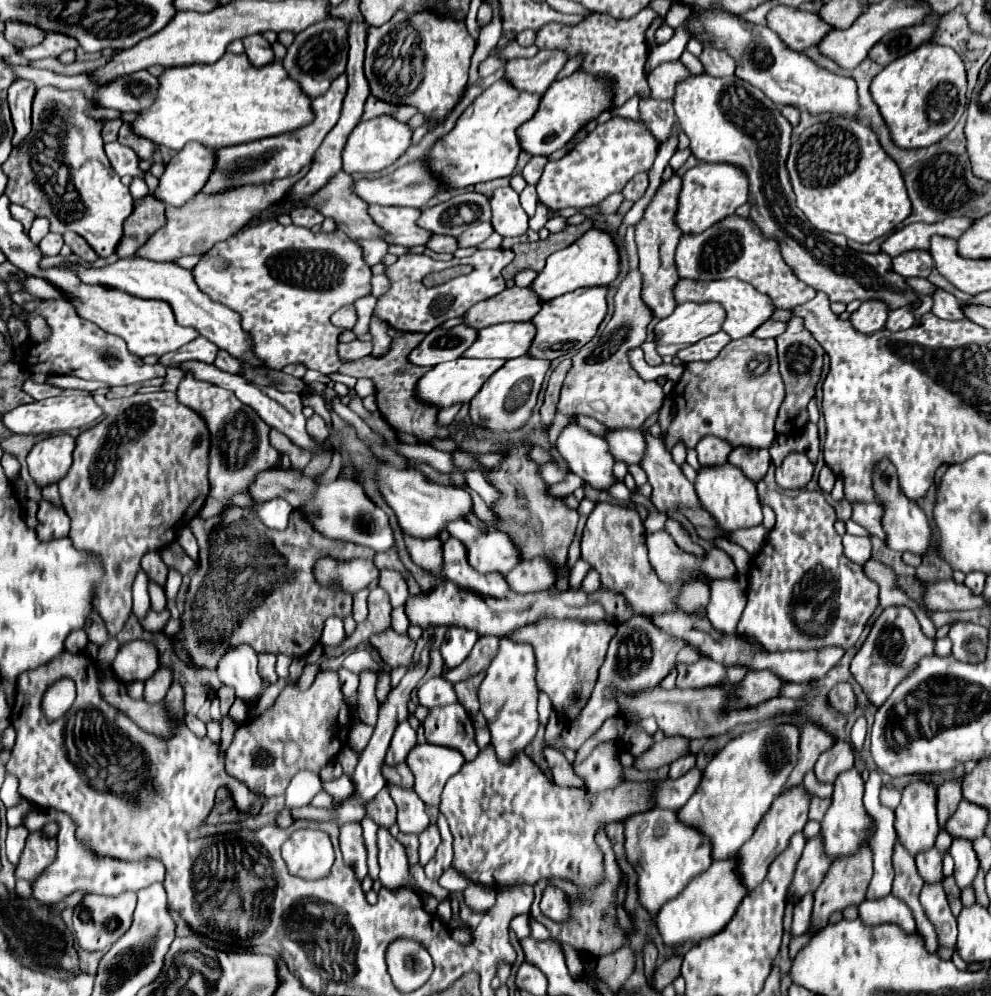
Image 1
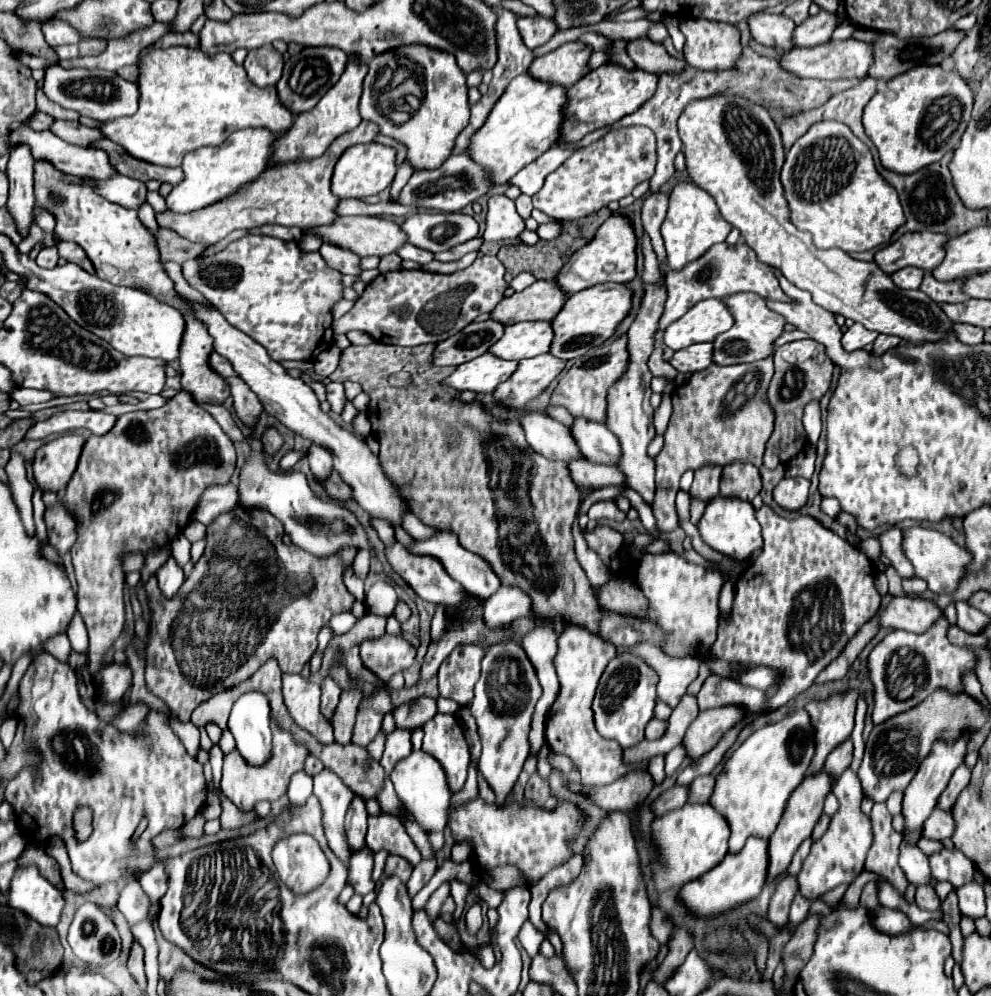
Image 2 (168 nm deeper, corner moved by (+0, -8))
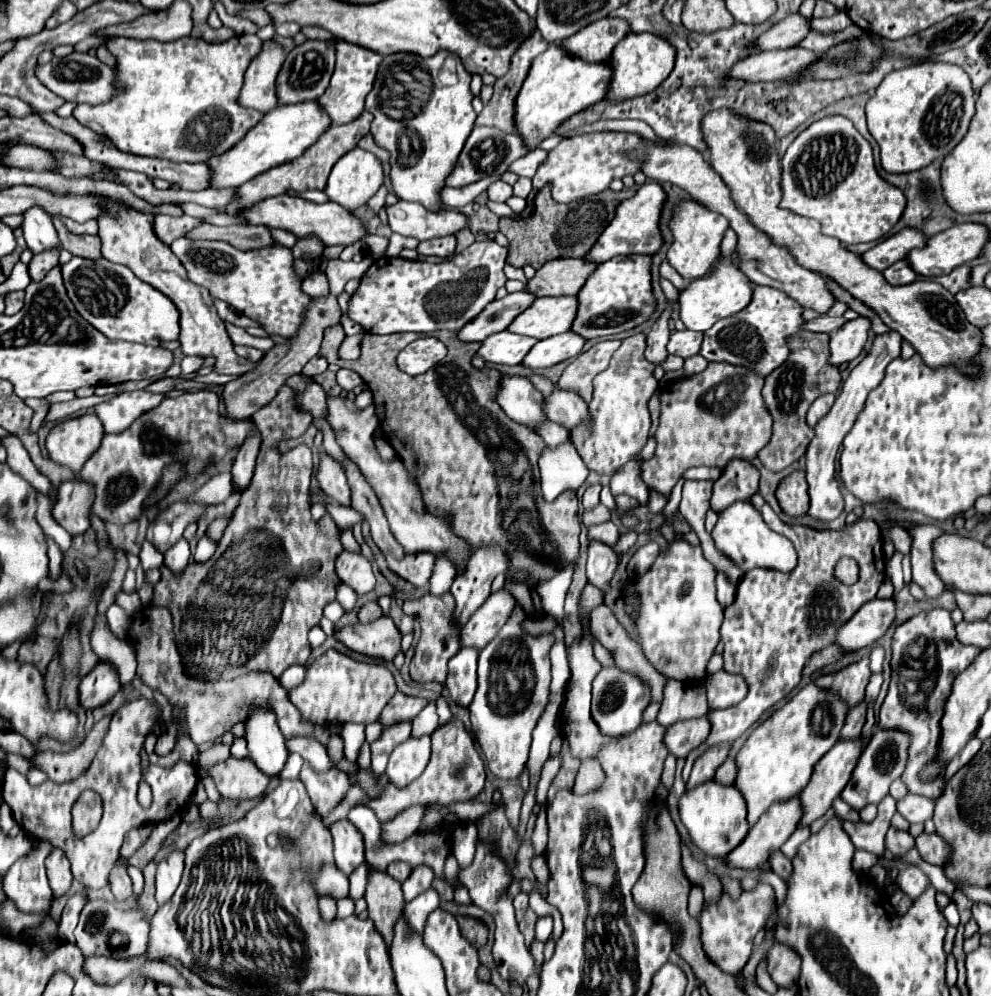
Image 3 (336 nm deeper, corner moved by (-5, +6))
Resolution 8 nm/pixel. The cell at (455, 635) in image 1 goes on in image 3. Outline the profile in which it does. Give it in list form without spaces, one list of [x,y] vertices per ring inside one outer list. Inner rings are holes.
[[[461,648],[449,662],[449,676],[445,684],[451,692],[451,700],[467,708],[477,690],[477,650]]]

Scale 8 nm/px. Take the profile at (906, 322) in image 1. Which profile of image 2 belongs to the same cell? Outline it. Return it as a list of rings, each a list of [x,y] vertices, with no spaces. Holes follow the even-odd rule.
[[[880,334],[880,336],[874,340],[874,348],[872,348],[872,352],[874,352],[874,354],[882,354],[882,352],[886,352],[886,350],[898,346],[900,342],[902,342],[902,338],[898,338],[898,336]]]

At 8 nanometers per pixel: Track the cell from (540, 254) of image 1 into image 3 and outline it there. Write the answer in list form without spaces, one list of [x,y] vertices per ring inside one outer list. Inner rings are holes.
[[[543,186],[535,196],[535,212],[527,220],[523,222],[513,222],[507,218],[499,220],[499,232],[505,234],[509,240],[507,262],[517,268],[533,266],[535,270],[539,270],[547,260],[553,258],[581,258],[595,246],[601,232],[609,226],[609,222],[615,216],[615,208],[633,194],[635,188],[631,190],[625,188],[621,192],[603,190],[601,194],[589,198],[581,198],[569,204],[559,204],[551,198],[549,186]]]

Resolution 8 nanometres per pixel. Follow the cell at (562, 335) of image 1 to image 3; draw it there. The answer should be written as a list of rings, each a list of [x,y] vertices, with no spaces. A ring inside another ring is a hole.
[[[635,254],[635,256],[619,256],[611,258],[589,276],[587,284],[579,290],[579,312],[573,322],[573,332],[583,338],[601,338],[613,336],[631,328],[641,326],[655,312],[655,296],[651,288],[651,256]]]

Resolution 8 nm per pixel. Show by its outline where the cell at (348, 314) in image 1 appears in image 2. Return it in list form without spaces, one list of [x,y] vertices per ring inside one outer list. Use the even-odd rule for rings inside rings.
[[[496,256],[476,258],[472,266],[454,274],[434,274],[426,270],[394,270],[380,274],[374,282],[370,282],[354,308],[342,318],[334,320],[332,328],[334,334],[362,330],[382,344],[436,344],[460,332],[476,316],[488,314],[504,298],[506,288],[508,286],[504,282],[504,266]]]

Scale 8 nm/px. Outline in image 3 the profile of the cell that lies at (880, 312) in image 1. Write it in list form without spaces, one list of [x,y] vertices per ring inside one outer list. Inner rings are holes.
[[[855,318],[841,326],[839,330],[829,334],[829,364],[841,366],[851,362],[863,352],[863,346],[867,342],[867,320],[865,318]]]

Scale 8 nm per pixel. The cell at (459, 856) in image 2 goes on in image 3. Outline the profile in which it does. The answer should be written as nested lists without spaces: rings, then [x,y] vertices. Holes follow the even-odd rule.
[[[511,618],[499,630],[497,638],[479,654],[479,688],[469,704],[469,720],[473,734],[485,754],[487,768],[501,780],[515,780],[525,768],[533,728],[547,706],[551,664],[549,648],[555,638],[551,634],[531,636],[521,628],[523,618]]]

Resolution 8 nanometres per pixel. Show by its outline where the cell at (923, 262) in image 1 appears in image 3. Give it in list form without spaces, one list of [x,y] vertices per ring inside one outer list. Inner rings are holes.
[[[905,260],[891,264],[887,270],[883,270],[883,276],[891,286],[903,286],[917,280],[917,274],[911,270],[911,266],[907,266]]]

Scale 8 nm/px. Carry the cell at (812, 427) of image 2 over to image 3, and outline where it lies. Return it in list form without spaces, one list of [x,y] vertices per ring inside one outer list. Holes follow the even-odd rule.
[[[823,394],[823,396],[819,396],[819,400],[815,400],[811,404],[809,412],[807,412],[807,424],[813,428],[831,410],[833,402],[835,402],[835,394]]]

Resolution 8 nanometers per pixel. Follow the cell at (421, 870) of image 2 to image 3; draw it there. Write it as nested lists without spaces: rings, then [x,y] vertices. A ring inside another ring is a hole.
[[[417,866],[411,876],[401,884],[403,888],[403,896],[405,896],[405,902],[411,902],[415,900],[421,892],[425,892],[433,882],[433,874],[431,870],[427,870],[427,866]]]

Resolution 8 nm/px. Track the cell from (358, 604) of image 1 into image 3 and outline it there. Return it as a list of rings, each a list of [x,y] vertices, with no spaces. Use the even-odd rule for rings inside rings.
[[[339,526],[339,540],[341,540],[341,544],[343,544],[343,548],[345,550],[351,550],[351,552],[359,552],[359,544],[355,542],[355,538],[353,538],[353,534],[351,534],[351,528],[349,526]]]

